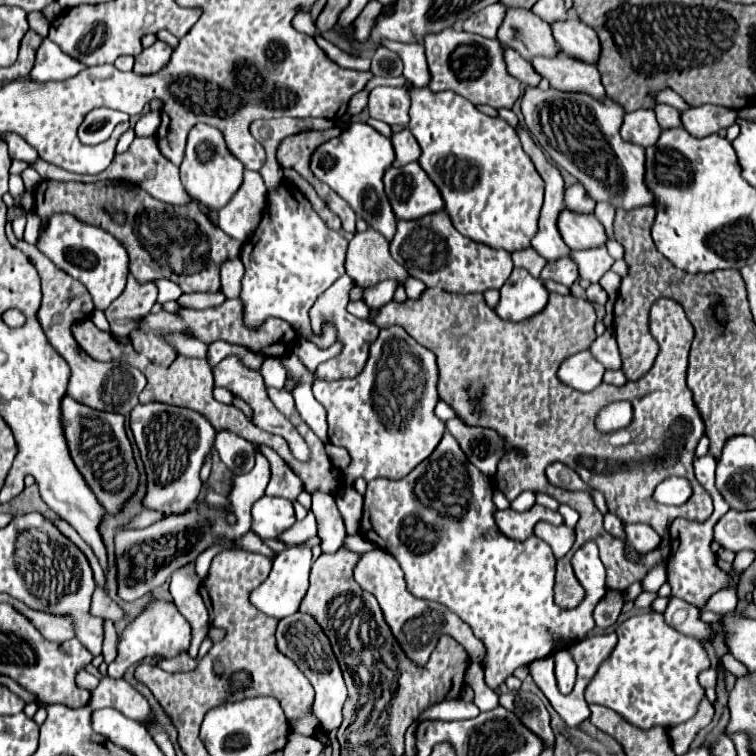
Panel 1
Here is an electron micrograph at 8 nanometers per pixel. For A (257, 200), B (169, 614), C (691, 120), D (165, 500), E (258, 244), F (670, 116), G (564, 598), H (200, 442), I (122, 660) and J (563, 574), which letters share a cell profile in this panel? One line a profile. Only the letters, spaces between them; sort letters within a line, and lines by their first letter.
A
B I
C
D H
E
F
G J

